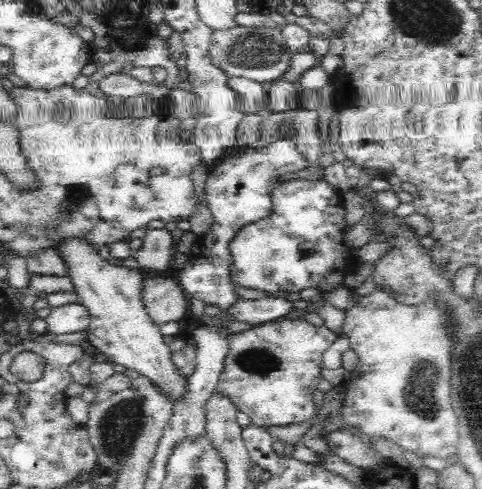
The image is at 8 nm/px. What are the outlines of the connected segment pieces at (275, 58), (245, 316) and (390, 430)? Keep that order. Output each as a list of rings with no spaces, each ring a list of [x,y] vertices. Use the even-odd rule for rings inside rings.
[[[239,24],[229,29],[211,29],[207,53],[211,65],[219,68],[227,78],[244,77],[265,85],[285,73],[293,55],[276,27],[243,27]]]
[[[266,296],[255,300],[240,300],[232,306],[234,320],[248,324],[260,324],[272,322],[276,318],[282,318],[290,314],[299,304],[290,302],[283,297]]]
[[[377,289],[346,308],[342,332],[349,339],[349,348],[359,358],[356,368],[347,373],[342,383],[347,386],[347,392],[338,414],[348,428],[356,429],[369,437],[388,437],[419,457],[454,459],[459,440],[449,381],[451,340],[445,329],[447,324],[447,316],[440,310],[430,308],[427,304],[408,306],[396,302],[387,297],[384,291]]]

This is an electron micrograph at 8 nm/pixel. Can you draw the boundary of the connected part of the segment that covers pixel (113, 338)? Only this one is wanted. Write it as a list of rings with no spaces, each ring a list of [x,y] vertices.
[[[68,240],[62,245],[56,251],[69,265],[68,276],[76,284],[79,300],[89,312],[88,340],[111,362],[135,370],[139,376],[148,379],[172,406],[178,405],[189,394],[189,376],[172,363],[172,350],[142,304],[142,274],[122,265],[110,265],[97,253],[98,250],[88,247],[81,240]]]

